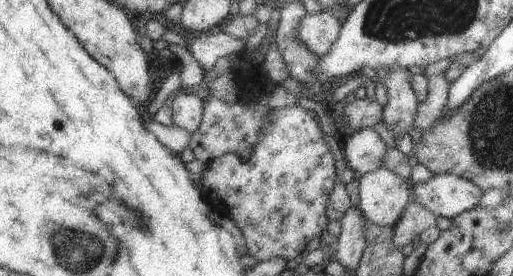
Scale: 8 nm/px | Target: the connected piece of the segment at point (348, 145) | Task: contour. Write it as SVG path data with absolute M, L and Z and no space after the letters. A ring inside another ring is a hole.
M363 128L351 134L341 150L346 165L354 172L366 174L383 167L382 159L387 153L387 144L373 128Z

